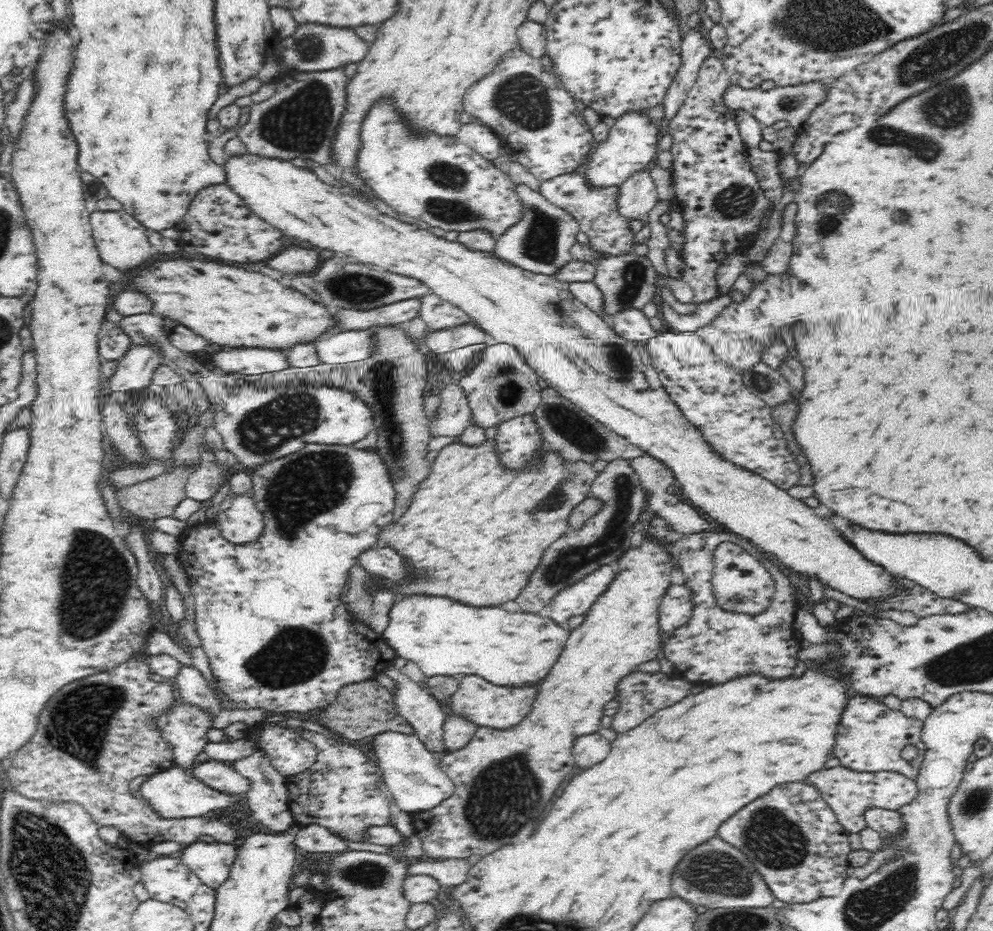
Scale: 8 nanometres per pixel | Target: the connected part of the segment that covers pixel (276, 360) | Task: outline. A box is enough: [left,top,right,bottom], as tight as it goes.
[212,348,290,376]

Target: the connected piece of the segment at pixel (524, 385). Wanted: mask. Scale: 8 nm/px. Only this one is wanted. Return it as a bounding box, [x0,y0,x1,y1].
[458,343,541,428]

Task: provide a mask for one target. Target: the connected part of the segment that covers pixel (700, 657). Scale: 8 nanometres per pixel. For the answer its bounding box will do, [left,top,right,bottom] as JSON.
[664,530,800,684]

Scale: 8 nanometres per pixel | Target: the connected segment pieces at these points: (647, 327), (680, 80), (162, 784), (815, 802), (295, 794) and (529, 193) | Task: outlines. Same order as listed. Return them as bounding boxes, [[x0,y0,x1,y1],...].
[[609,308,660,345],[663,31,713,124],[140,766,238,818],[718,782,853,905],[285,730,399,842],[493,184,581,276]]

